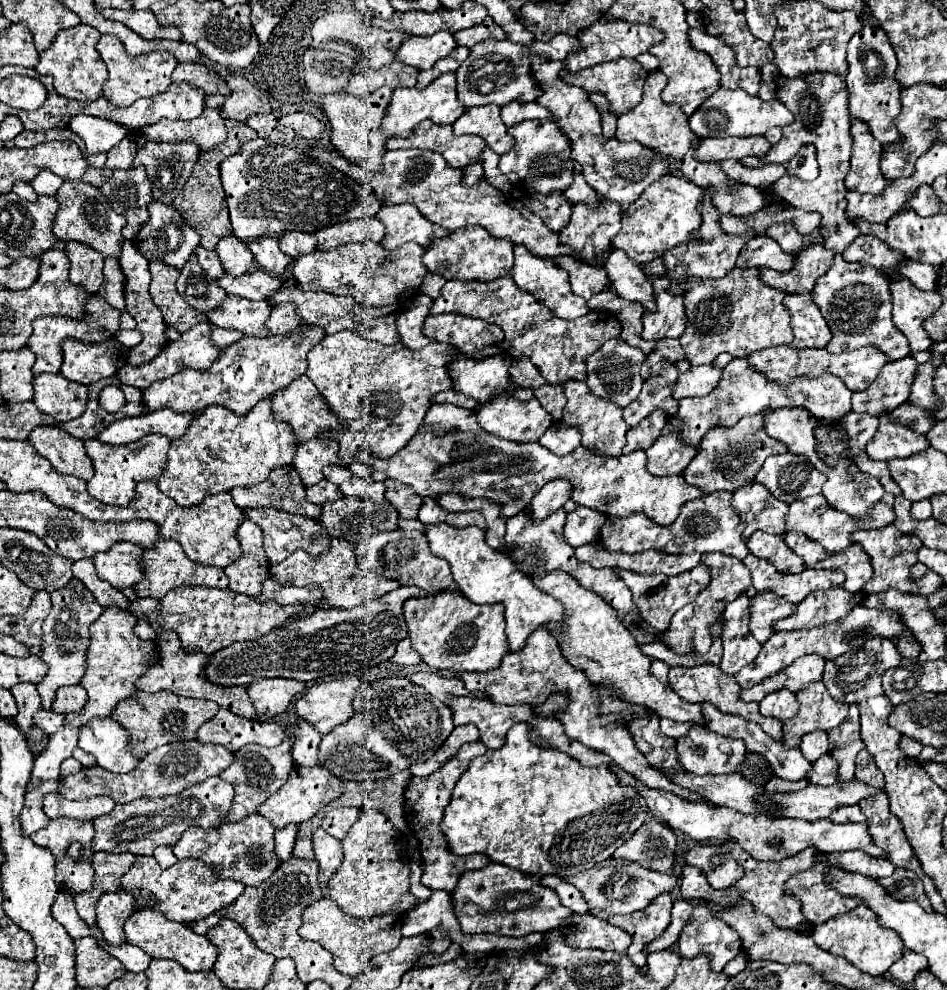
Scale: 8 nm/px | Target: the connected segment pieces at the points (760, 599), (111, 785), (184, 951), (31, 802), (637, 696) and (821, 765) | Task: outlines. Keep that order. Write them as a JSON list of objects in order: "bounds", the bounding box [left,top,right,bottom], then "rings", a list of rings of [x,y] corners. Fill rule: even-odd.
[{"bounds":[750,592,792,644],"rings":[[[758,592],[750,598],[750,634],[764,644],[772,636],[772,624],[792,614],[792,604],[772,592]]]},{"bounds":[60,740,234,804],"rings":[[[198,740],[194,742],[176,742],[156,748],[152,754],[148,754],[144,760],[138,762],[138,766],[128,774],[112,774],[104,772],[100,766],[88,766],[76,772],[74,779],[69,775],[63,779],[60,795],[69,800],[82,800],[92,796],[108,796],[116,804],[126,804],[138,798],[160,798],[168,794],[180,794],[184,788],[190,788],[198,782],[204,782],[210,776],[218,776],[222,770],[226,770],[234,760],[234,754],[226,750],[220,744],[202,744]]]},{"bounds":[124,908,218,972],"rings":[[[152,908],[136,910],[130,918],[126,918],[124,934],[126,934],[128,944],[134,944],[134,946],[142,948],[148,956],[176,960],[190,972],[212,970],[212,966],[216,962],[216,956],[218,956],[216,946],[210,944],[210,940],[206,936],[192,932],[192,928],[188,928],[186,924],[168,920],[160,910],[152,910]]]},{"bounds":[20,780,60,836],"rings":[[[60,780],[54,782],[44,782],[44,784],[30,784],[28,792],[26,792],[26,802],[20,814],[20,826],[22,826],[22,834],[30,836],[32,832],[44,828],[44,824],[48,824],[48,816],[42,810],[42,800],[48,792],[58,792],[60,788]]]},{"bounds":[534,572,706,726],"rings":[[[552,572],[544,578],[536,578],[534,584],[542,592],[554,596],[564,604],[564,610],[568,612],[568,624],[564,624],[562,654],[572,666],[584,668],[592,684],[610,688],[620,700],[628,704],[640,704],[650,712],[658,714],[660,718],[670,718],[674,722],[690,722],[692,726],[706,726],[700,704],[684,702],[668,684],[660,682],[652,674],[652,658],[640,652],[638,642],[634,640],[630,630],[618,620],[610,604],[604,604],[604,600],[600,600],[600,596],[596,596],[592,590],[576,584],[576,580],[572,580],[572,576],[568,576],[566,572]]]},{"bounds":[808,754,838,786],"rings":[[[826,754],[824,758],[820,758],[812,764],[812,772],[810,772],[808,780],[812,784],[820,784],[820,786],[830,786],[830,784],[838,782],[838,762],[832,758],[832,754]]]}]

